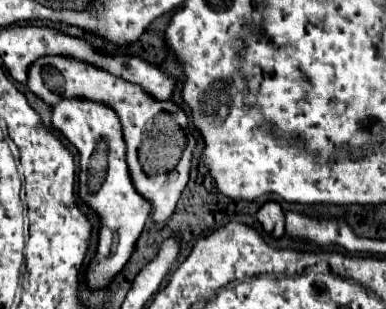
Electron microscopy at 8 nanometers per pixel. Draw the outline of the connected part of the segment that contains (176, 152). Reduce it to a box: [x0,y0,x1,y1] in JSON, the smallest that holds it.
[29,57,195,223]

